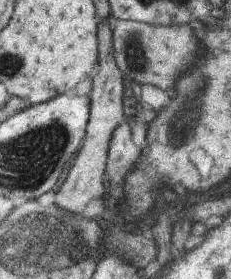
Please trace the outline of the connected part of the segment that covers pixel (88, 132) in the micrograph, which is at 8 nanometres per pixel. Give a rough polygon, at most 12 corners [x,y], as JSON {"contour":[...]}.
{"contour":[[98,21],[98,63],[79,149],[55,193],[81,213],[103,193],[105,151],[123,117],[111,29]]}

